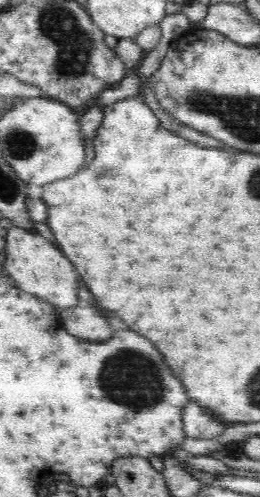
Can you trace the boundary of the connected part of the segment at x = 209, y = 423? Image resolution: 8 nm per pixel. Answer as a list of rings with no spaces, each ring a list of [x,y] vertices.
[[[186,402],[181,405],[182,431],[186,437],[196,439],[212,439],[230,426],[216,420],[206,409],[194,402]]]

